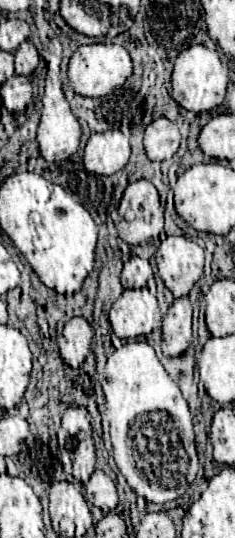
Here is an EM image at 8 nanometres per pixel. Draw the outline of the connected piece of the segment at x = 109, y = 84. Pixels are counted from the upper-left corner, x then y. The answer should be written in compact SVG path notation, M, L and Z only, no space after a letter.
M88 44L88 46L78 46L76 52L70 58L70 64L68 64L70 88L76 94L88 96L88 98L106 96L108 92L120 88L130 74L132 74L130 54L122 46L118 46L118 44Z

